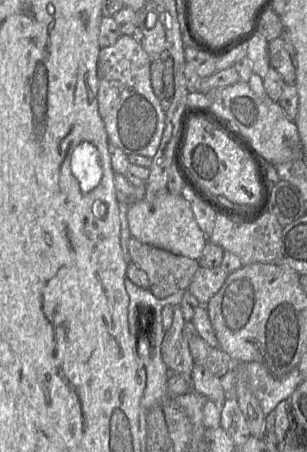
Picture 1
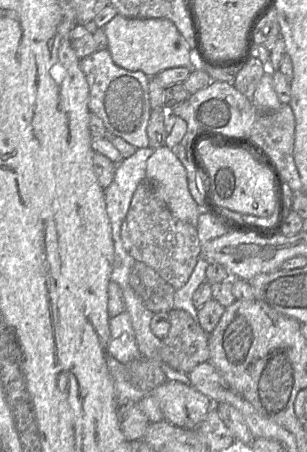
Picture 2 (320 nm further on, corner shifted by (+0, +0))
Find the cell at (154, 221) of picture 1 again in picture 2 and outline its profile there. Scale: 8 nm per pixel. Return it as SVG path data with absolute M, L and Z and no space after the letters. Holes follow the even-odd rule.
M162 146L155 150L147 161L144 181L151 185L173 216L197 227L199 215L203 208L199 207L192 197L188 188L187 171L172 149Z

